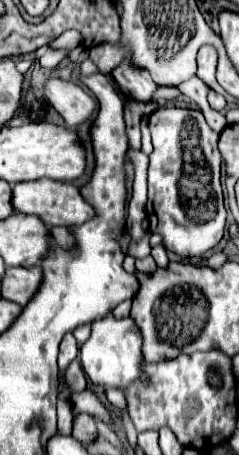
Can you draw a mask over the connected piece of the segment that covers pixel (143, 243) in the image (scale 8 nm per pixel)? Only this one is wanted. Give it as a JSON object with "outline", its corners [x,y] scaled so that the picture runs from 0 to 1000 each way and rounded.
{"outline":[[[611,508],[603,523],[582,532],[561,532],[552,525],[540,536],[536,558],[565,569],[603,567],[628,560],[632,543],[623,536],[623,510]]]}

